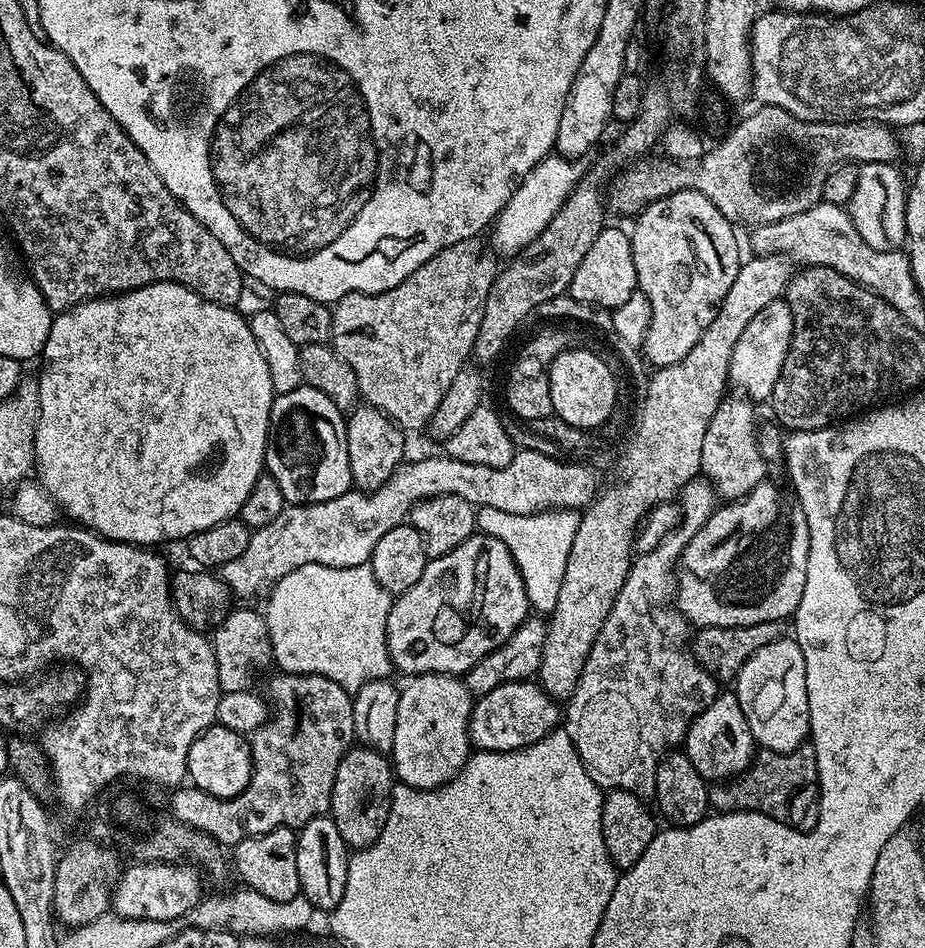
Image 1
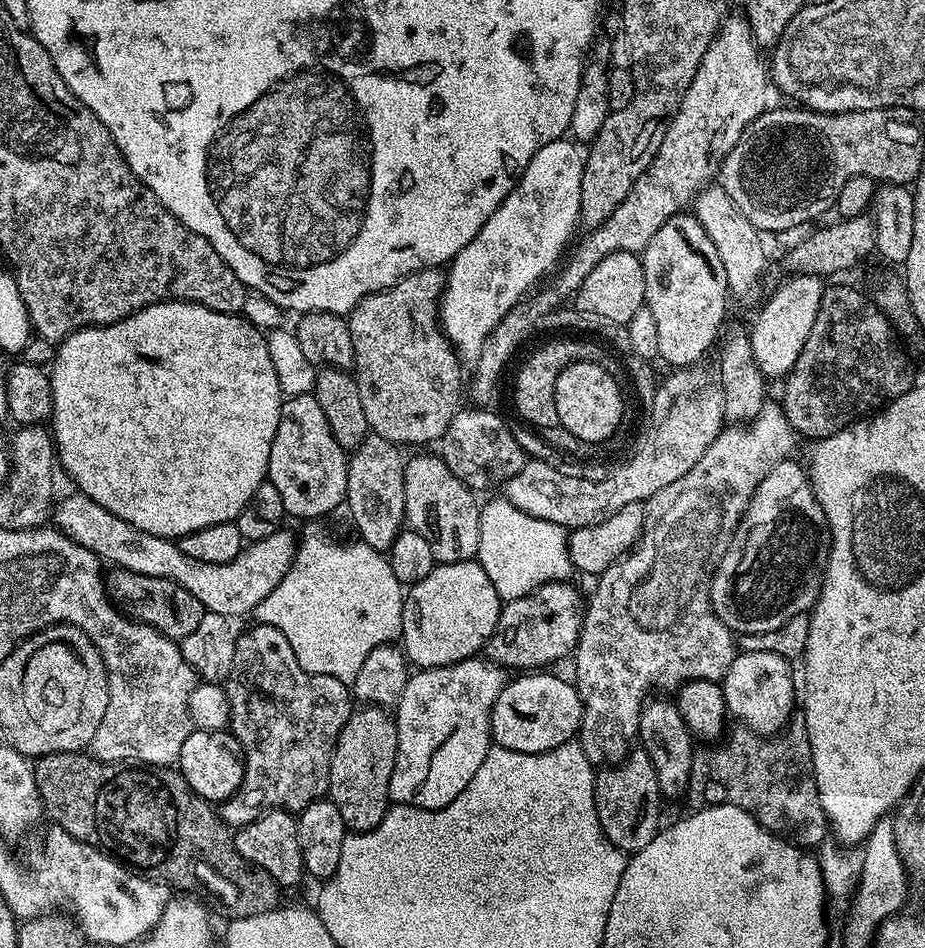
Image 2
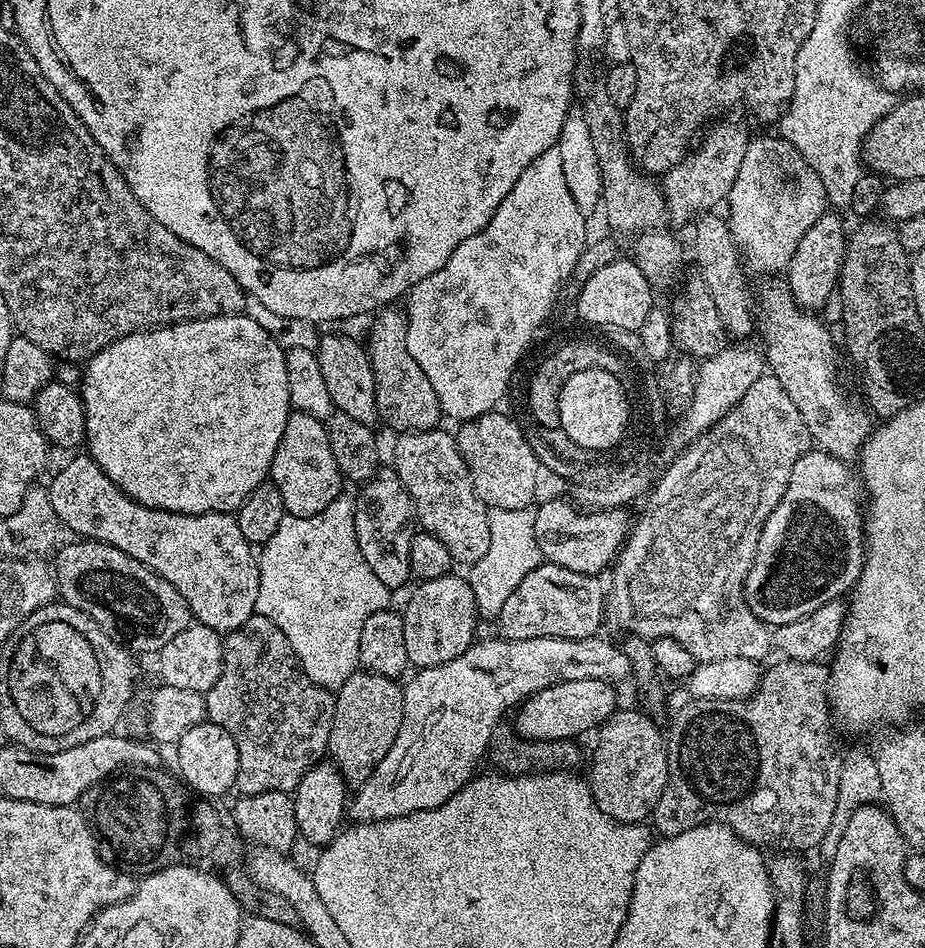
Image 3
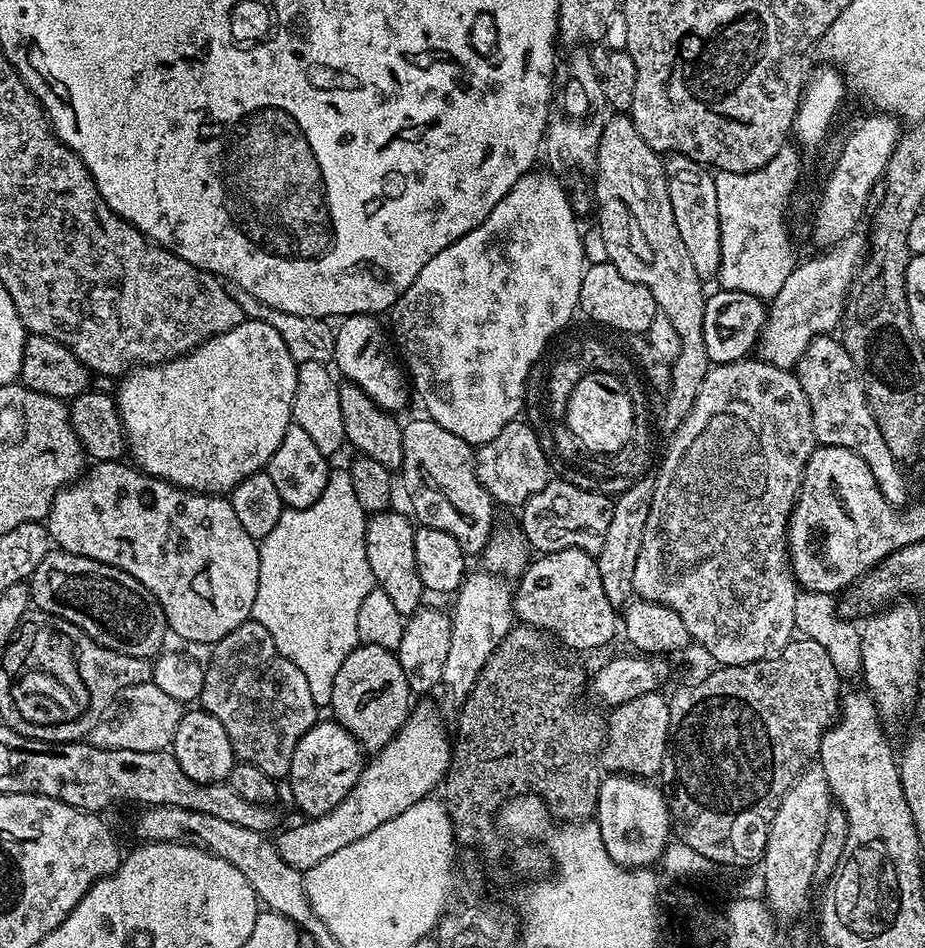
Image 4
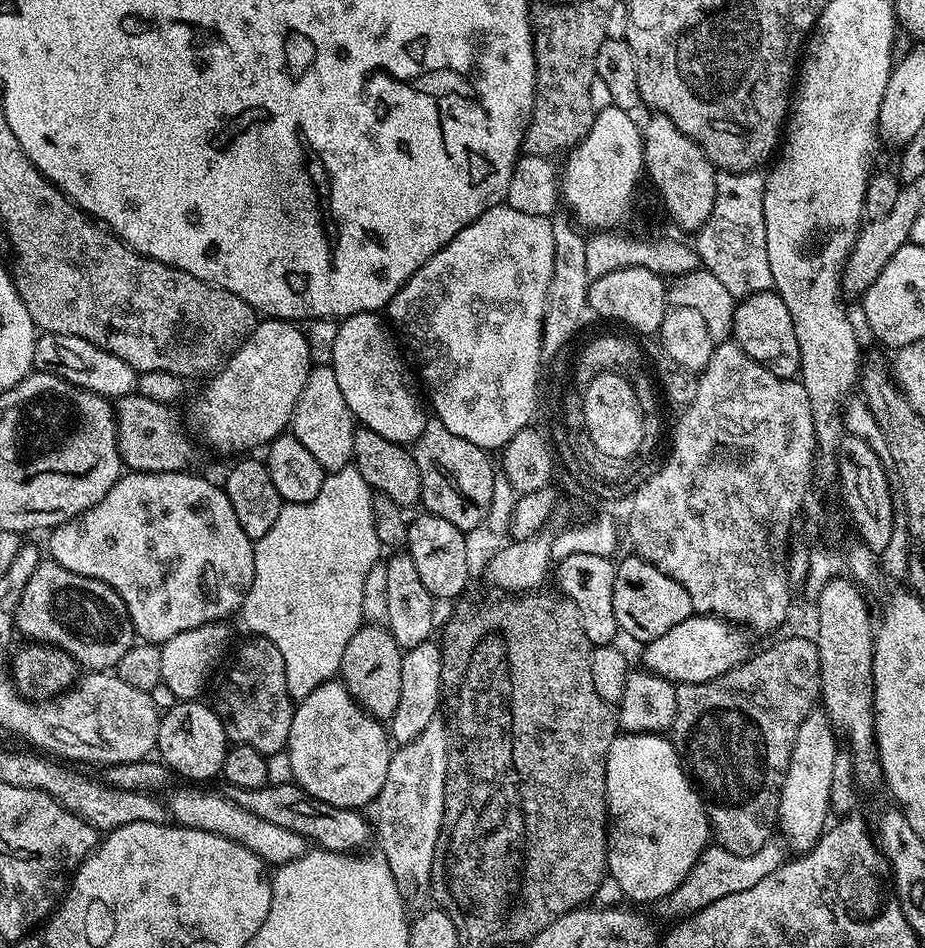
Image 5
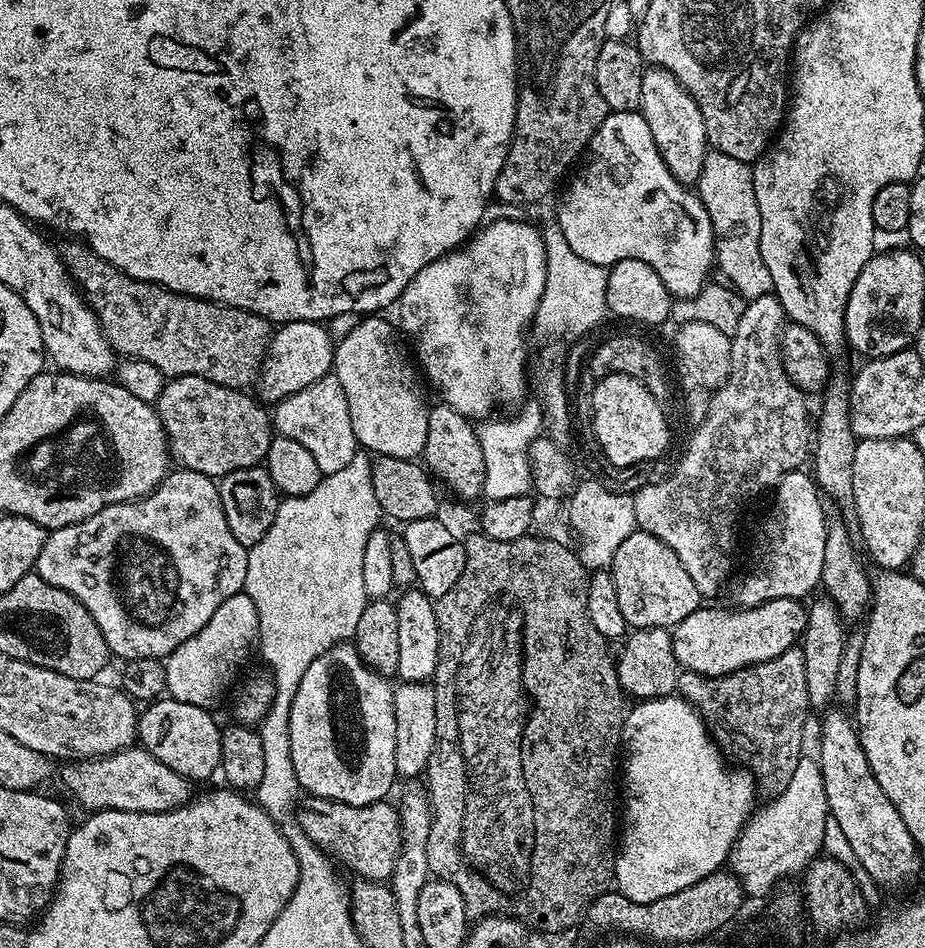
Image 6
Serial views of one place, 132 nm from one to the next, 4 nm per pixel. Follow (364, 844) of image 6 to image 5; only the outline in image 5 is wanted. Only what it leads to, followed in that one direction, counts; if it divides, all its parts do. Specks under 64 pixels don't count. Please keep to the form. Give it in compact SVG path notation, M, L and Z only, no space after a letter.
M289 782L286 784L263 784L261 788L232 788L230 799L237 804L242 810L250 810L250 814L258 814L258 818L262 818L262 822L270 822L273 826L282 826L285 830L294 830L294 834L302 834L302 838L306 842L314 843L326 852L347 852L356 854L361 851L360 848L368 840L368 824L370 828L370 820L363 815L363 811L354 808L339 808L338 806L330 806L326 802L322 802L318 798L311 796L306 790L302 790L299 784Z

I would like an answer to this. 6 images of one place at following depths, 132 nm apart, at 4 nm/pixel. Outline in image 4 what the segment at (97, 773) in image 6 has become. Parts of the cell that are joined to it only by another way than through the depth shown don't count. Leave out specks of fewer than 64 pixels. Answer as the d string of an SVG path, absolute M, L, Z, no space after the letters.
M419 704L409 711L408 721L400 733L365 763L358 782L354 782L350 794L346 794L334 810L315 818L301 819L297 828L285 827L279 833L281 836L275 837L282 862L294 866L302 874L309 872L318 862L326 862L326 858L350 846L350 842L358 842L358 838L366 838L370 830L378 830L382 822L390 822L418 801L429 799L435 793L432 791L443 785L452 761L450 732L444 729L434 705Z

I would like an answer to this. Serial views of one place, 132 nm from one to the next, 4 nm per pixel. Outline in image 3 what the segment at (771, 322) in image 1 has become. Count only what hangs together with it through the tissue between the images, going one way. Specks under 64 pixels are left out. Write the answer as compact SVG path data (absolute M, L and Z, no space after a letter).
M825 211L824 216L818 218L818 222L814 222L814 226L810 226L810 230L806 230L806 234L802 234L802 242L798 242L798 250L794 250L794 258L790 258L786 269L788 289L792 291L792 297L801 309L820 310L816 308L822 307L831 296L833 299L834 293L837 291L846 243L846 231L844 232L844 224L839 218L841 217L835 211Z

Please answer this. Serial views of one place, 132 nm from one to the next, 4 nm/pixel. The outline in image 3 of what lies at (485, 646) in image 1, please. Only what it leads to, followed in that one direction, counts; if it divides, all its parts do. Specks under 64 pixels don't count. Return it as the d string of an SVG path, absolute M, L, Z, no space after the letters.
M449 574L433 580L421 580L415 586L408 605L402 608L406 630L406 654L413 669L442 666L462 654L477 635L476 599L463 575Z

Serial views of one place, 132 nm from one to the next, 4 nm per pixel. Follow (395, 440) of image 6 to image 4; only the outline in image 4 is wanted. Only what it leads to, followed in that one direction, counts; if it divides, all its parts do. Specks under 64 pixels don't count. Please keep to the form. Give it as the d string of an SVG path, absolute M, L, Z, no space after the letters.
M369 314L345 316L339 321L336 328L334 368L341 377L344 375L343 379L347 383L357 384L362 390L366 390L366 394L370 394L370 398L379 408L393 414L400 414L400 411L408 404L410 384L406 379L405 369L394 351L394 344L389 333L386 328L384 333L383 326L376 320L379 319Z

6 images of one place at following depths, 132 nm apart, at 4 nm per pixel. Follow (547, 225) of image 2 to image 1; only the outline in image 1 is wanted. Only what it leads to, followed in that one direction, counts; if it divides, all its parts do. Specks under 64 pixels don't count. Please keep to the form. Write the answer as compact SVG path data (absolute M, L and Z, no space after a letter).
M549 154L536 163L530 174L526 174L524 181L514 190L510 202L506 202L506 206L491 225L493 248L491 251L497 257L498 255L504 256L503 258L519 256L526 246L530 246L530 242L534 242L534 238L538 238L538 234L542 234L542 230L546 230L554 214L558 214L560 207L567 202L568 195L577 186L576 168L577 165L566 157Z

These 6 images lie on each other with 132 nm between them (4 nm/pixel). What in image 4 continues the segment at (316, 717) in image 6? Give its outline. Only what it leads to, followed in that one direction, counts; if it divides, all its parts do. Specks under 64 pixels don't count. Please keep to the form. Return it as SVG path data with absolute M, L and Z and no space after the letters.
M321 719L298 742L286 783L292 787L292 800L304 811L303 815L315 818L334 810L346 794L358 782L366 763L365 753L360 744L335 719Z

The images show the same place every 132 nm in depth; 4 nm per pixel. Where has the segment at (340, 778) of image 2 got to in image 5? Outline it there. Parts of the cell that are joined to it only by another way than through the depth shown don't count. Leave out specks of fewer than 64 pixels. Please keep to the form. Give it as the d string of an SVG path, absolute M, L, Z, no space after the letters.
M365 623L350 638L338 673L348 692L364 711L381 722L391 721L398 710L398 690L402 690L402 650L384 624Z

